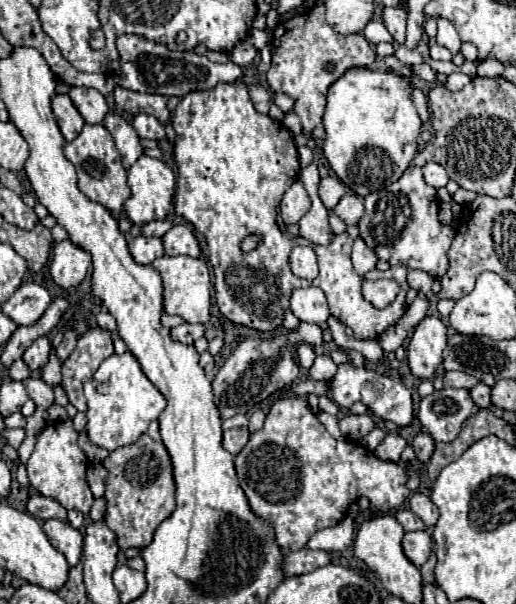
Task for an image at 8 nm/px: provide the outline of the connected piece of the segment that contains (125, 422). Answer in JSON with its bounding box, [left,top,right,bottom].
[84,350,166,452]

